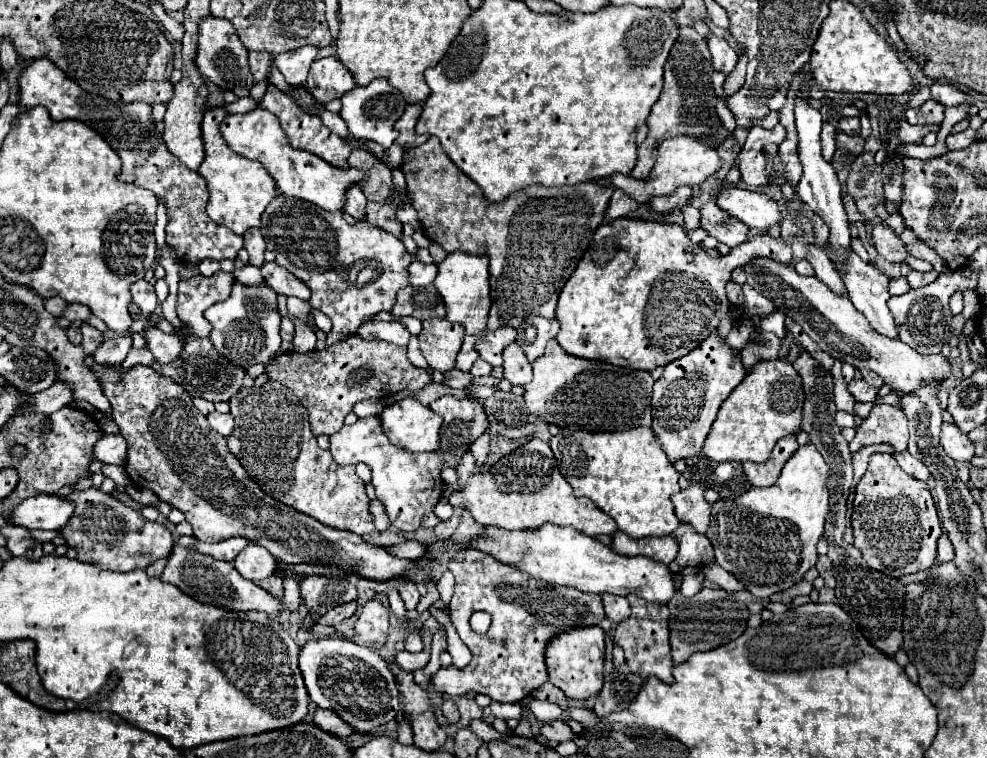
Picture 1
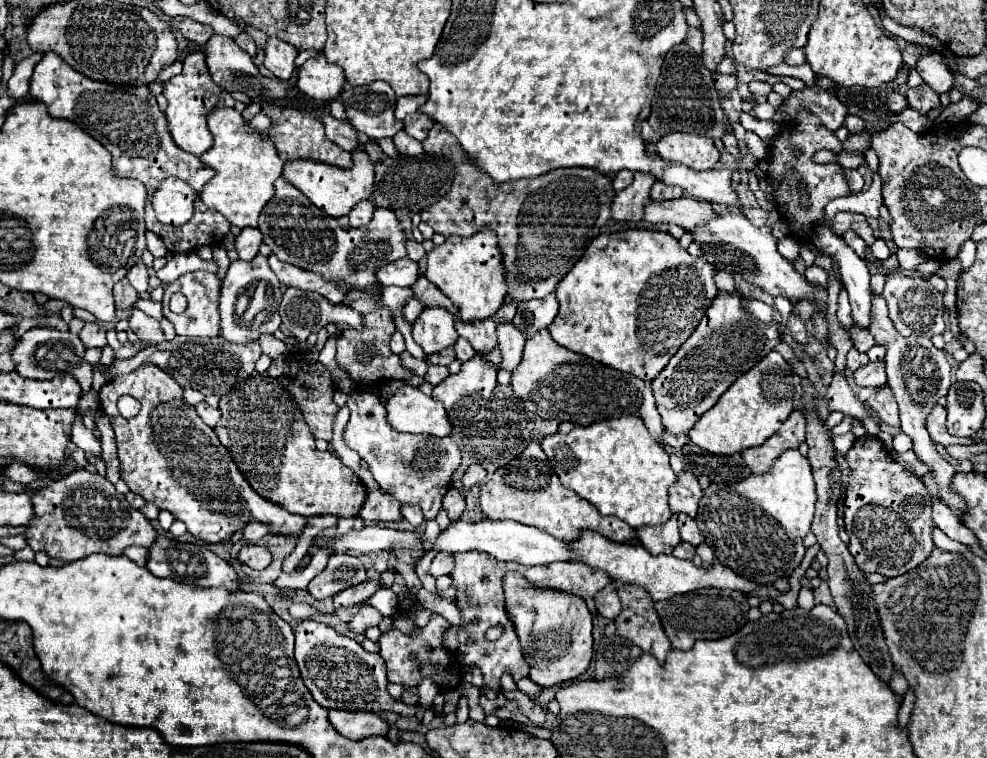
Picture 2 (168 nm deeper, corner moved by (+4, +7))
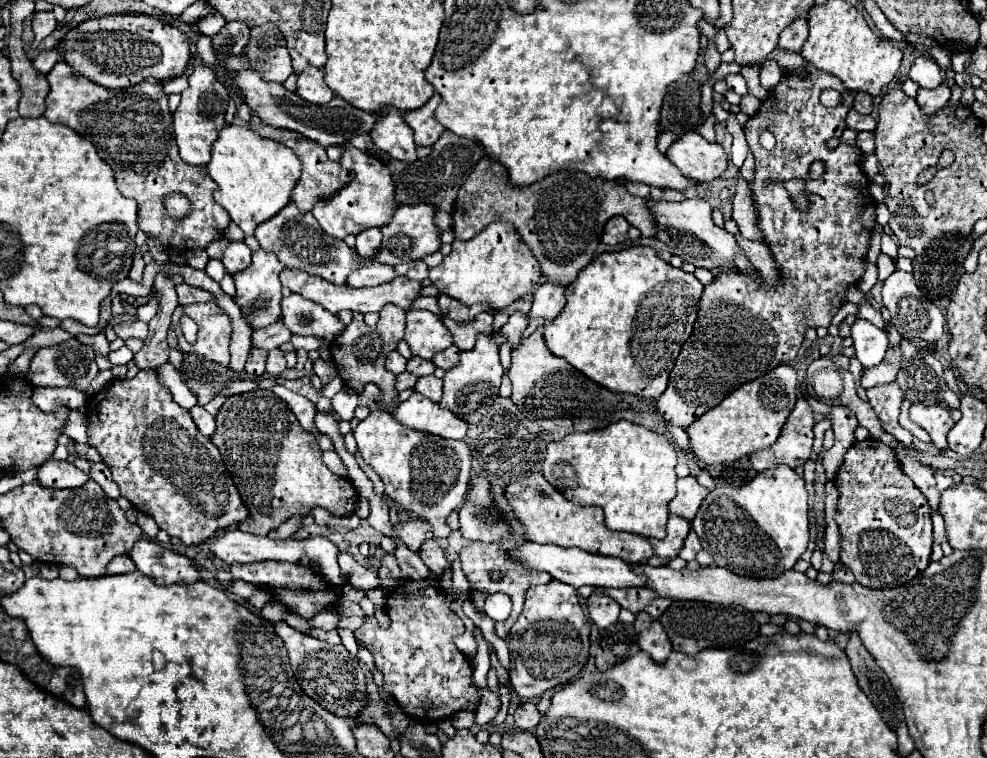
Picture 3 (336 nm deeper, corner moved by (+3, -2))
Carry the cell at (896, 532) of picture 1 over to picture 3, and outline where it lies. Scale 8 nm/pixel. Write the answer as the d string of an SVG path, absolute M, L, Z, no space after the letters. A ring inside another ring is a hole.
M873 437L853 443L835 485L839 491L835 523L841 533L841 563L853 571L857 583L871 589L893 589L929 565L931 511L921 491L903 473L891 447Z

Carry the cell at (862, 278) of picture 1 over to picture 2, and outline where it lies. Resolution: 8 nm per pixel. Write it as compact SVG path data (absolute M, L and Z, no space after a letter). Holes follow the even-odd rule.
M872 294L872 312L870 312L870 334L874 336L876 344L886 348L886 374L888 374L888 386L900 406L900 422L902 422L902 432L908 434L914 442L914 454L930 468L930 474L934 478L934 482L938 484L938 492L936 496L952 510L952 514L956 516L956 520L964 520L968 506L966 500L952 490L952 478L956 474L956 470L952 468L952 464L948 460L944 460L944 456L936 450L936 444L932 442L928 428L926 428L926 418L932 412L934 404L938 402L938 398L946 396L948 388L950 388L950 364L946 360L944 350L936 348L930 338L912 334L910 337L904 338L898 334L898 330L894 328L894 322L888 316L888 308L886 308L886 300L880 294Z

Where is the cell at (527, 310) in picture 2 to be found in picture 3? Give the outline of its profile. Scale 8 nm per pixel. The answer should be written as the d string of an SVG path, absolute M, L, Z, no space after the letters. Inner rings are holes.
M551 281L541 283L539 289L535 291L529 319L537 319L537 317L541 317L545 321L555 319L567 301L565 291L567 291L567 285L559 285L559 283L551 283Z

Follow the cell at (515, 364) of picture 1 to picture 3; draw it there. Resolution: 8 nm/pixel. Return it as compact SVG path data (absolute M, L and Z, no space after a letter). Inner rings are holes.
M517 311L517 313L513 313L513 315L509 317L509 321L507 321L507 325L501 329L501 333L503 333L505 339L515 347L517 343L521 343L521 335L523 335L523 331L525 331L527 325L529 325L527 315Z

